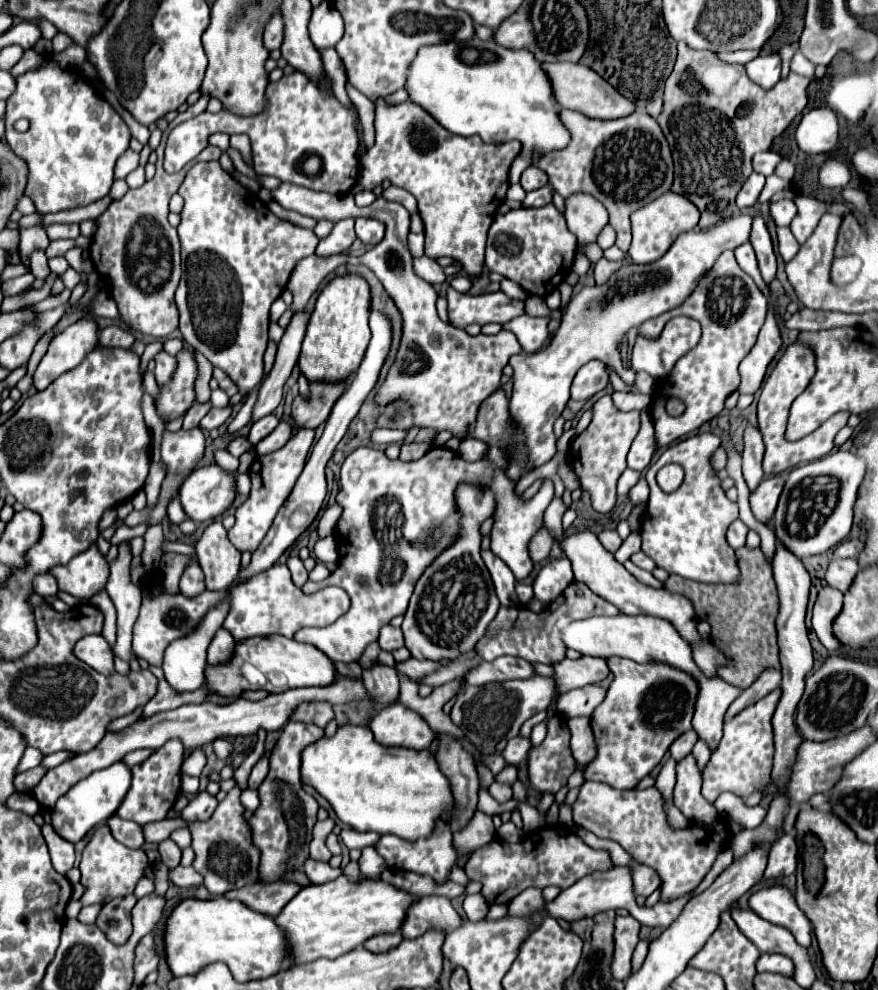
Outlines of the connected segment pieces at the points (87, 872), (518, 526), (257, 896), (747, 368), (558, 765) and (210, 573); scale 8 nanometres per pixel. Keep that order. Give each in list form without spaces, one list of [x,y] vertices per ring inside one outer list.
[[[101,825],[93,833],[89,843],[85,845],[83,857],[81,857],[81,863],[79,863],[81,885],[85,887],[85,893],[79,899],[81,905],[93,905],[93,903],[105,905],[113,897],[133,893],[137,881],[143,877],[145,867],[149,867],[149,861],[147,861],[147,855],[145,855],[143,849],[129,849],[129,847],[121,845],[119,841],[113,839],[109,827]]]
[[[503,473],[493,479],[493,487],[497,491],[497,513],[493,515],[495,525],[493,525],[493,531],[491,531],[491,551],[505,561],[505,565],[513,571],[517,581],[523,581],[533,571],[533,561],[529,557],[529,541],[543,527],[543,513],[553,499],[553,483],[547,481],[539,489],[539,493],[533,495],[531,499],[527,499],[527,501],[517,497],[513,481],[509,481],[509,477],[505,477]]]
[[[253,883],[245,885],[241,889],[233,889],[227,893],[229,899],[237,899],[249,909],[277,917],[281,907],[285,907],[285,901],[297,893],[297,885],[285,885],[285,883]]]
[[[769,309],[767,321],[759,333],[757,345],[751,349],[751,353],[739,365],[739,373],[741,373],[739,393],[755,393],[761,387],[767,367],[773,361],[773,357],[777,355],[779,347],[781,347],[779,327],[777,327],[773,311]]]
[[[555,713],[547,721],[547,737],[543,739],[541,745],[531,747],[529,757],[527,757],[527,781],[529,787],[537,793],[557,793],[561,787],[565,787],[569,775],[579,769],[579,763],[571,755],[569,749],[569,729],[567,729],[567,719],[563,713]]]
[[[213,521],[201,535],[201,539],[195,545],[199,565],[205,573],[205,585],[209,591],[225,591],[241,563],[241,551],[233,547],[233,543],[227,539],[227,531],[221,525],[221,521]]]

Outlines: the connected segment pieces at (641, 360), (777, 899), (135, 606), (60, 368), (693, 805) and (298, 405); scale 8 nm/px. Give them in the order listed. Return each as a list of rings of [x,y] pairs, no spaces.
[[[675,317],[663,329],[657,341],[649,341],[639,335],[633,347],[633,369],[647,371],[661,383],[671,375],[675,363],[699,343],[699,337],[701,327],[697,321]]]
[[[771,885],[771,887],[755,891],[749,897],[749,907],[761,919],[789,929],[801,947],[811,945],[813,927],[809,925],[809,919],[797,907],[795,897],[791,895],[787,887]]]
[[[121,543],[119,557],[111,563],[111,575],[109,575],[105,591],[117,609],[115,653],[125,661],[131,661],[133,657],[131,629],[141,607],[141,589],[131,583],[129,567],[131,567],[131,553],[127,549],[127,543]]]
[[[83,317],[67,327],[61,335],[53,337],[47,353],[43,355],[35,371],[37,391],[43,391],[59,375],[77,367],[85,359],[85,355],[97,347],[97,327],[99,325],[91,317]]]
[[[693,755],[685,757],[677,763],[677,785],[675,785],[675,807],[689,819],[689,821],[703,821],[713,823],[719,819],[719,811],[703,799],[701,795],[701,773]]]
[[[313,381],[309,383],[309,397],[297,395],[293,401],[293,417],[297,419],[299,427],[319,427],[327,421],[333,405],[345,393],[347,381]]]

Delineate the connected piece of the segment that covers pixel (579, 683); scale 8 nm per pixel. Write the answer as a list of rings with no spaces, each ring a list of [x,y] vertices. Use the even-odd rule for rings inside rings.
[[[579,657],[579,659],[563,659],[555,663],[555,675],[553,679],[557,681],[559,695],[563,695],[569,689],[585,687],[589,683],[599,683],[609,675],[607,659],[605,657]]]

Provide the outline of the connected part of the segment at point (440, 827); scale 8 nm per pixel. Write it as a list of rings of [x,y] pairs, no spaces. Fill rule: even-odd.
[[[441,819],[435,823],[433,833],[427,839],[417,839],[417,841],[407,841],[395,835],[383,835],[379,839],[379,843],[375,845],[377,853],[385,859],[389,869],[401,869],[401,871],[411,871],[417,875],[425,875],[431,877],[435,883],[445,883],[449,881],[449,873],[457,861],[457,851],[453,847],[453,831],[451,831],[451,823],[447,819]]]

